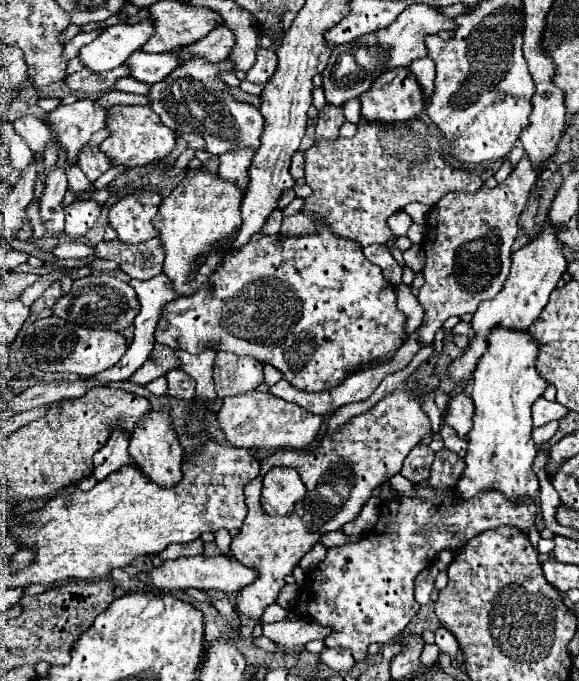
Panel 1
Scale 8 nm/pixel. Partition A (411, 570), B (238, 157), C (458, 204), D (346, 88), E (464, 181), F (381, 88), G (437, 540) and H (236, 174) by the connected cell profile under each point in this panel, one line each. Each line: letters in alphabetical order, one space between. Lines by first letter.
A G
B H
C
D
E
F

